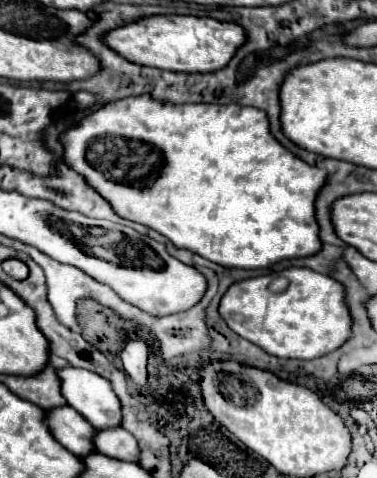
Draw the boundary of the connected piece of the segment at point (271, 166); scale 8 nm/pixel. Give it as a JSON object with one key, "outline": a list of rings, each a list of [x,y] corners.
{"outline":[[[149,95],[129,97],[115,103],[107,103],[95,113],[87,115],[77,127],[69,129],[63,135],[65,145],[65,161],[81,173],[95,189],[101,193],[117,211],[119,217],[147,225],[155,229],[157,233],[165,235],[175,247],[189,249],[213,263],[219,263],[223,267],[239,267],[239,269],[265,269],[271,267],[283,259],[297,259],[297,257],[311,257],[317,255],[323,249],[323,241],[319,237],[319,225],[315,219],[315,201],[321,193],[321,189],[327,185],[327,173],[319,167],[311,167],[299,157],[295,157],[291,151],[287,151],[271,133],[269,133],[269,121],[265,111],[255,107],[241,107],[241,105],[169,105],[151,99]]]}

